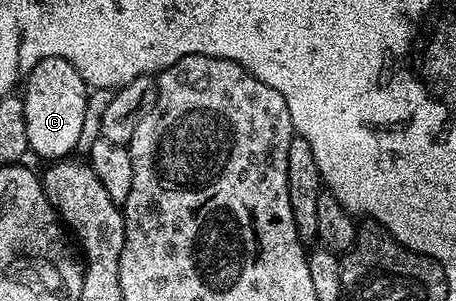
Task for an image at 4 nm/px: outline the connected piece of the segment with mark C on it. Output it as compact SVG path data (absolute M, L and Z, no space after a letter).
M54 56L37 62L37 66L33 66L27 75L21 92L25 106L28 149L44 156L47 162L70 157L79 147L88 93L89 85L65 58Z

